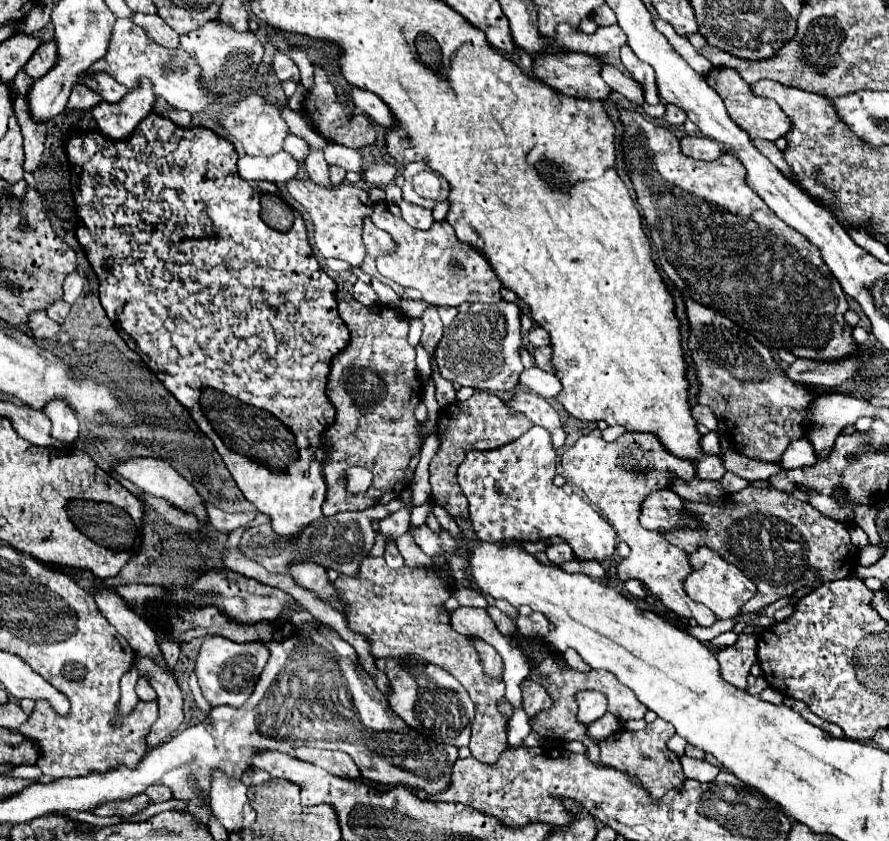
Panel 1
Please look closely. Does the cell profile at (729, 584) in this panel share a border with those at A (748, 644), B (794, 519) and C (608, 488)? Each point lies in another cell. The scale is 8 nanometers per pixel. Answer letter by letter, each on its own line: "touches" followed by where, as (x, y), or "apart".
A: apart
B: touches (736, 567)
C: touches (690, 597)

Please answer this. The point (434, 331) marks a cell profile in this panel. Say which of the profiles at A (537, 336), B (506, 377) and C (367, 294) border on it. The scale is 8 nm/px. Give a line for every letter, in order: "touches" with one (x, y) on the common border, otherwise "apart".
A: apart
B: touches (438, 342)
C: apart

